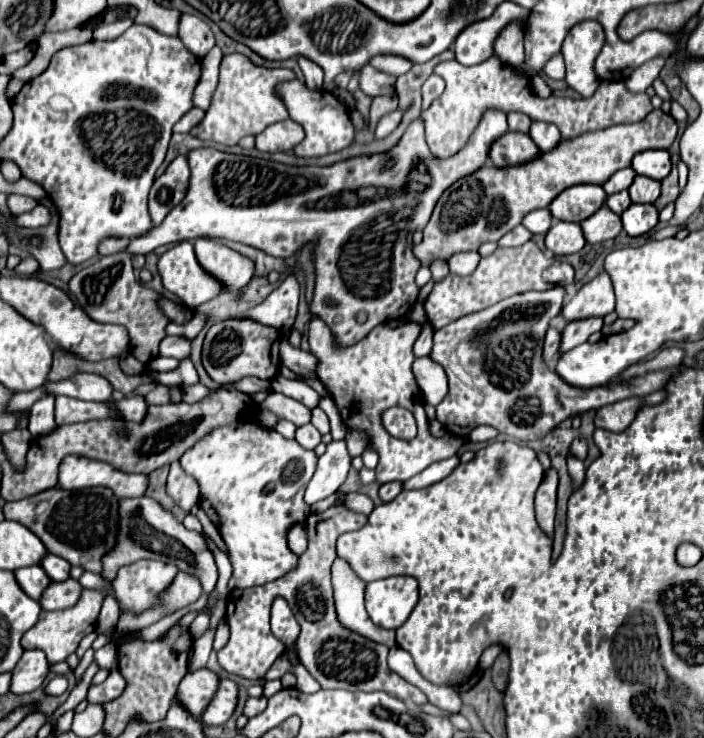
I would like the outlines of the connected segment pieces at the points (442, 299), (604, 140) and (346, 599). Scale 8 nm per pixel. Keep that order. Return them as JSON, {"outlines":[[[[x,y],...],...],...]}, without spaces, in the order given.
{"outlines":[[[[532,240],[518,246],[518,248],[496,248],[490,256],[484,256],[478,268],[470,276],[448,274],[444,280],[434,282],[432,292],[428,294],[424,306],[428,322],[434,330],[444,328],[446,324],[472,314],[480,312],[504,298],[514,294],[522,294],[528,290],[548,290],[554,286],[568,286],[574,282],[574,268],[568,262],[552,258],[544,254]]],[[[654,110],[638,124],[618,124],[584,132],[572,140],[560,140],[554,150],[542,152],[532,162],[516,168],[480,168],[444,190],[424,228],[422,244],[414,246],[414,254],[422,266],[428,266],[436,258],[448,260],[456,252],[478,250],[484,242],[498,242],[500,236],[516,228],[528,212],[546,208],[568,186],[580,182],[604,184],[606,176],[630,166],[634,154],[650,148],[670,148],[676,132],[676,120],[662,110]]],[[[344,558],[334,560],[332,584],[334,584],[334,602],[336,602],[338,620],[346,628],[360,632],[368,640],[392,648],[396,644],[396,632],[380,628],[370,620],[364,608],[366,582],[356,576],[356,572],[350,568],[350,564]]]]}

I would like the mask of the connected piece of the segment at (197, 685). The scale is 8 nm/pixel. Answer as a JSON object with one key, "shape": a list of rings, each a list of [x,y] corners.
{"shape":[[[200,668],[194,672],[188,672],[176,692],[176,702],[192,712],[192,716],[200,718],[200,712],[208,706],[208,700],[212,700],[212,690],[216,690],[218,676],[210,672],[208,668]]]}

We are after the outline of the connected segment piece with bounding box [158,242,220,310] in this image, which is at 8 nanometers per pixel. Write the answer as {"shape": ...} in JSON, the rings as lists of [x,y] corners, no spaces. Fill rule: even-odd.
{"shape":[[[180,242],[166,250],[158,258],[158,274],[164,288],[176,294],[188,310],[196,310],[220,294],[220,284],[200,268],[190,242]]]}

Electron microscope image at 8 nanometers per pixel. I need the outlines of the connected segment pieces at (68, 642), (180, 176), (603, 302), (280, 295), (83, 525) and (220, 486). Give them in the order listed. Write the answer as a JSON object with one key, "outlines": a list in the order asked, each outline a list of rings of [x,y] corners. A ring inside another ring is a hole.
{"outlines":[[[[84,590],[80,594],[80,600],[76,602],[76,606],[60,610],[60,612],[42,612],[36,626],[32,626],[22,636],[22,648],[24,650],[32,650],[32,648],[42,650],[50,664],[66,660],[66,656],[78,648],[80,640],[96,630],[96,618],[100,614],[100,606],[106,596],[108,596],[106,590]]],[[[186,156],[174,158],[174,162],[166,168],[166,172],[154,180],[148,200],[148,210],[154,226],[160,224],[166,218],[166,214],[182,202],[184,194],[188,192],[188,180],[190,170]]],[[[608,272],[598,274],[590,282],[586,282],[576,296],[564,304],[562,316],[566,322],[582,320],[588,316],[606,316],[614,310],[614,290]]],[[[290,274],[278,290],[274,290],[262,304],[242,312],[234,314],[228,318],[244,318],[244,320],[254,320],[264,326],[272,326],[278,332],[288,332],[292,330],[292,324],[296,320],[296,310],[298,310],[298,298],[300,298],[300,284],[298,280]]],[[[50,488],[24,500],[6,502],[6,520],[14,520],[32,530],[50,554],[68,560],[72,566],[80,566],[94,574],[100,574],[100,556],[112,548],[118,528],[118,498],[110,488],[82,488],[62,490]]],[[[236,422],[236,424],[228,424],[228,426],[222,426],[222,428],[214,428],[210,434],[206,434],[204,438],[200,438],[188,452],[184,452],[184,456],[180,458],[180,464],[182,468],[194,476],[200,484],[200,506],[204,508],[204,512],[208,514],[208,518],[218,526],[220,530],[220,536],[222,540],[226,542],[226,548],[230,562],[233,567],[232,578],[229,580],[228,586],[232,589],[246,589],[254,586],[254,584],[266,584],[266,582],[272,582],[280,576],[284,576],[284,572],[290,572],[292,568],[296,568],[296,560],[298,556],[290,552],[288,548],[288,542],[286,542],[286,534],[288,534],[288,528],[294,524],[294,522],[300,522],[300,520],[306,520],[308,514],[310,514],[310,508],[304,504],[304,490],[316,470],[316,462],[318,462],[318,456],[314,454],[314,450],[306,450],[302,448],[296,440],[288,440],[284,436],[280,436],[276,430],[268,430],[268,428],[262,428],[262,426],[256,426],[256,424],[250,424],[250,422]]]]}

